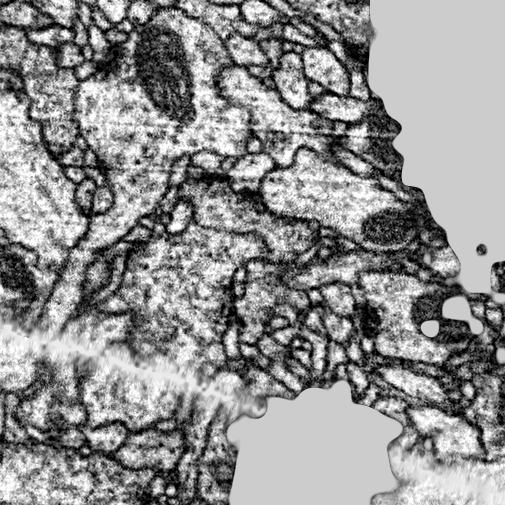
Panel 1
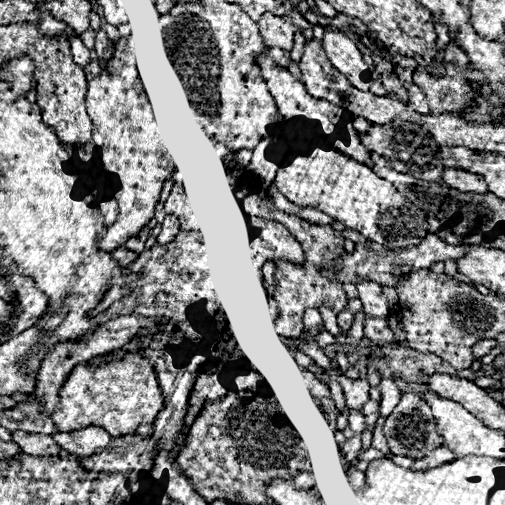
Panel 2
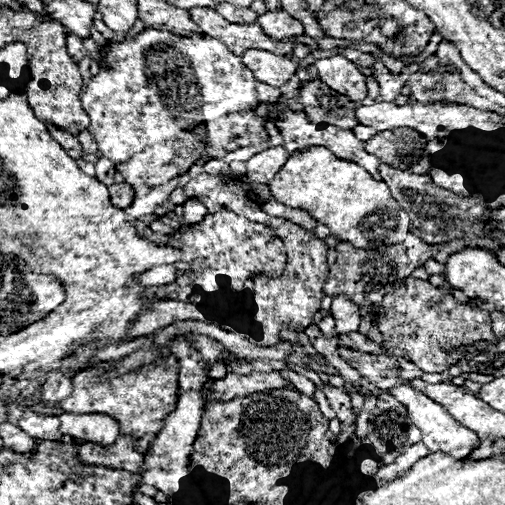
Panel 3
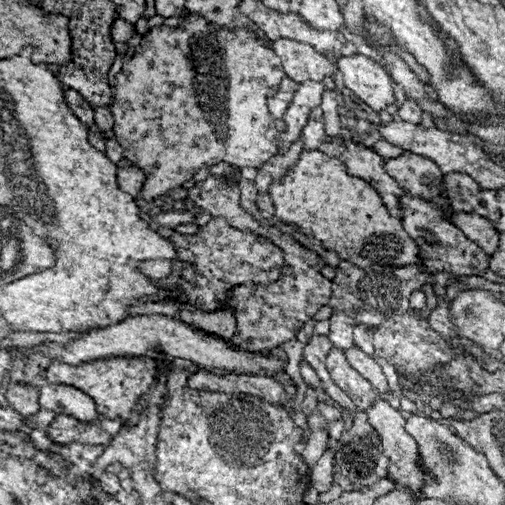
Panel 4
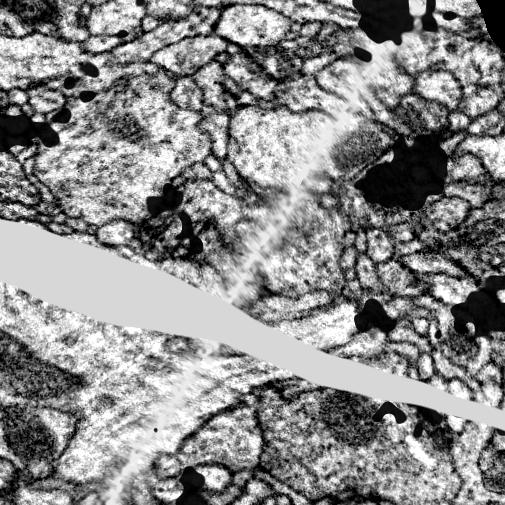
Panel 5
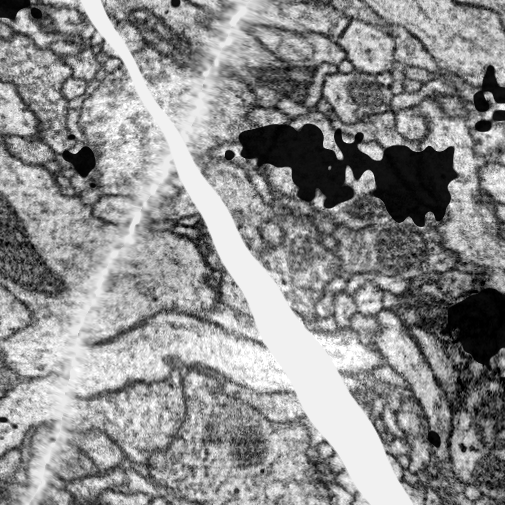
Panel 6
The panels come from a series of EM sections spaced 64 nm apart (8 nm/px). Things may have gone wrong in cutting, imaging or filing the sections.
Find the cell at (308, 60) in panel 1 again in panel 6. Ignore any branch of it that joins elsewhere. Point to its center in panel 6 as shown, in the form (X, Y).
(367, 48)

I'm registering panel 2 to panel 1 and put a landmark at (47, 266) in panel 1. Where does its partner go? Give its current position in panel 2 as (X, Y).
(42, 286)

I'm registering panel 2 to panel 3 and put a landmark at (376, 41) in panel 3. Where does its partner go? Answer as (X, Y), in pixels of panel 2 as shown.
(380, 27)

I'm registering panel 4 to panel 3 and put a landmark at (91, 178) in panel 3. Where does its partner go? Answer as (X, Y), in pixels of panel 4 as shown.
(99, 155)

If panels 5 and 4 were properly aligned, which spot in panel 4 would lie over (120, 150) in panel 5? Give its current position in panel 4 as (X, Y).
(194, 105)

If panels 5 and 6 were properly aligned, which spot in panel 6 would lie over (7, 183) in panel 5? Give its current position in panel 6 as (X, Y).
(46, 124)

